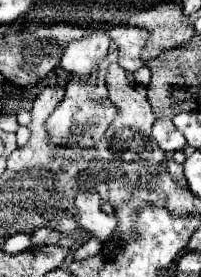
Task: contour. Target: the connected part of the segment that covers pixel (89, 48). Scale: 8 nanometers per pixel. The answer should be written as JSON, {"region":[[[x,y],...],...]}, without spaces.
{"region":[[[91,28],[87,38],[71,42],[61,58],[61,68],[79,80],[89,80],[95,66],[107,56],[109,50],[107,28]]]}

